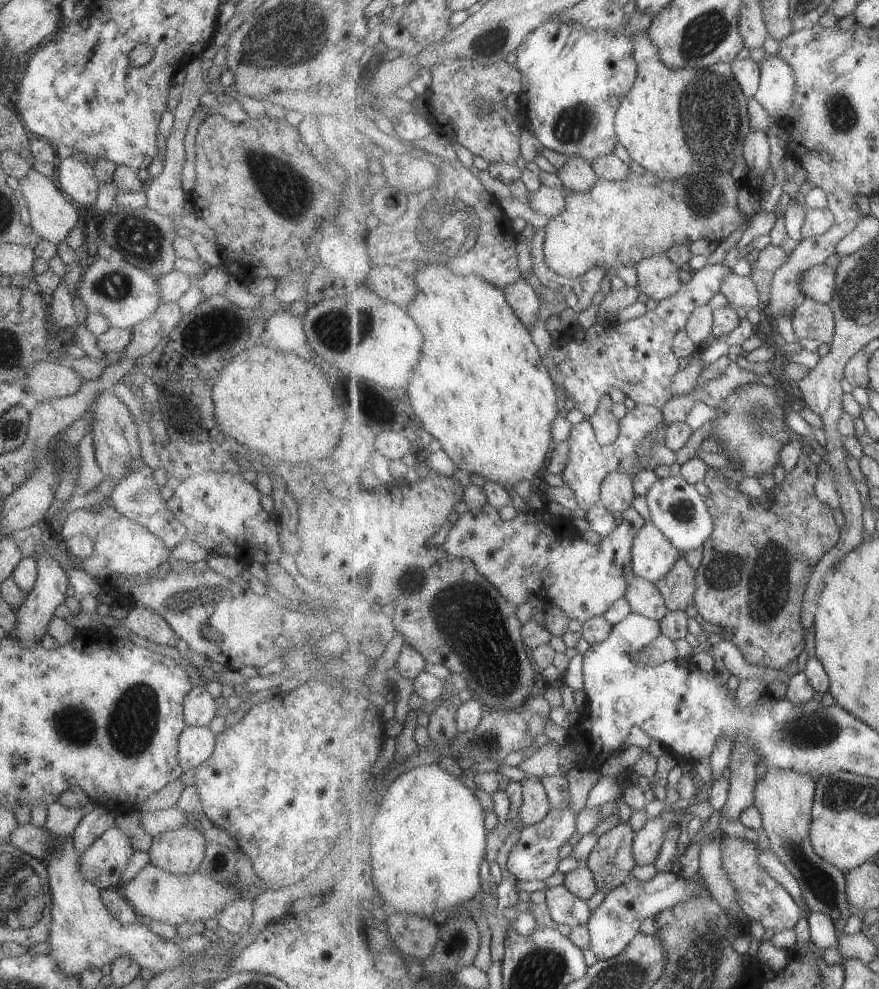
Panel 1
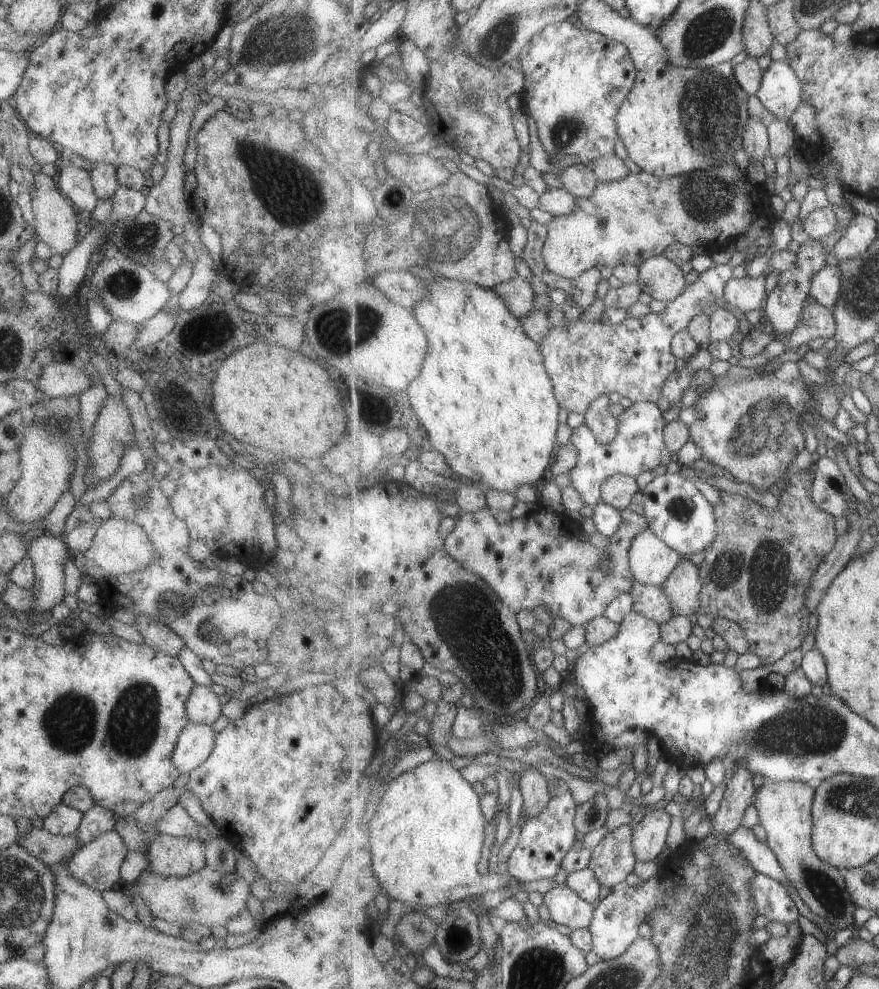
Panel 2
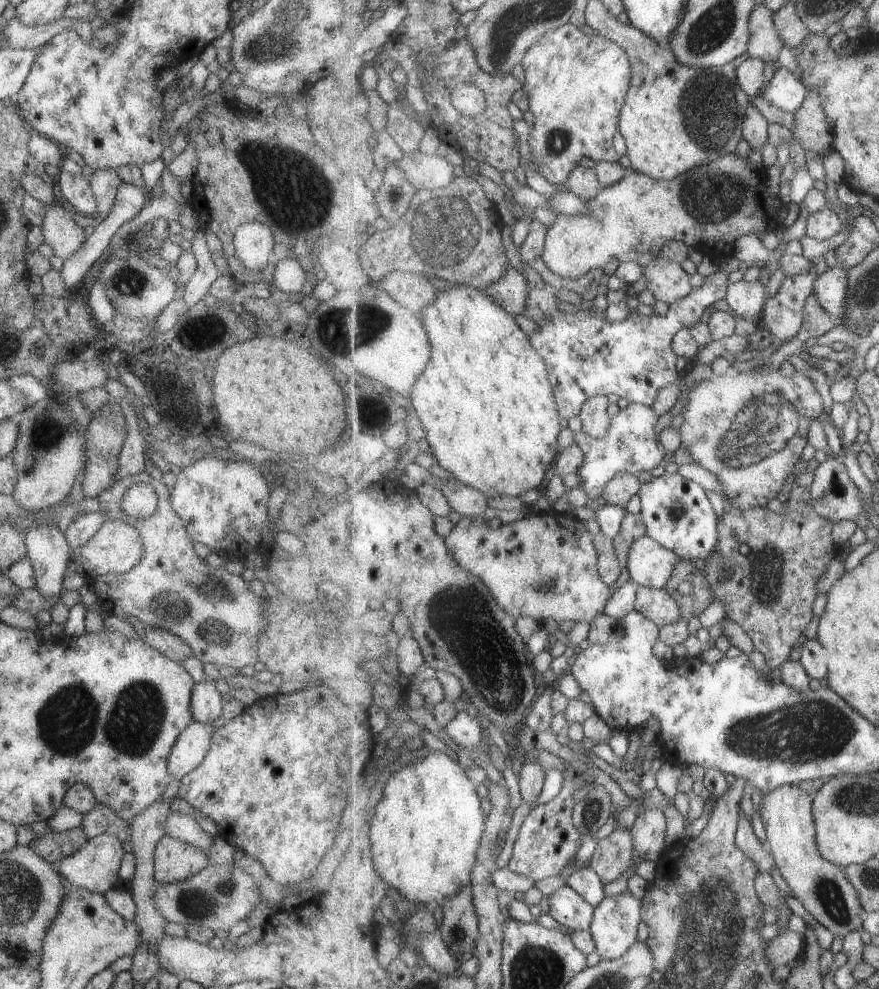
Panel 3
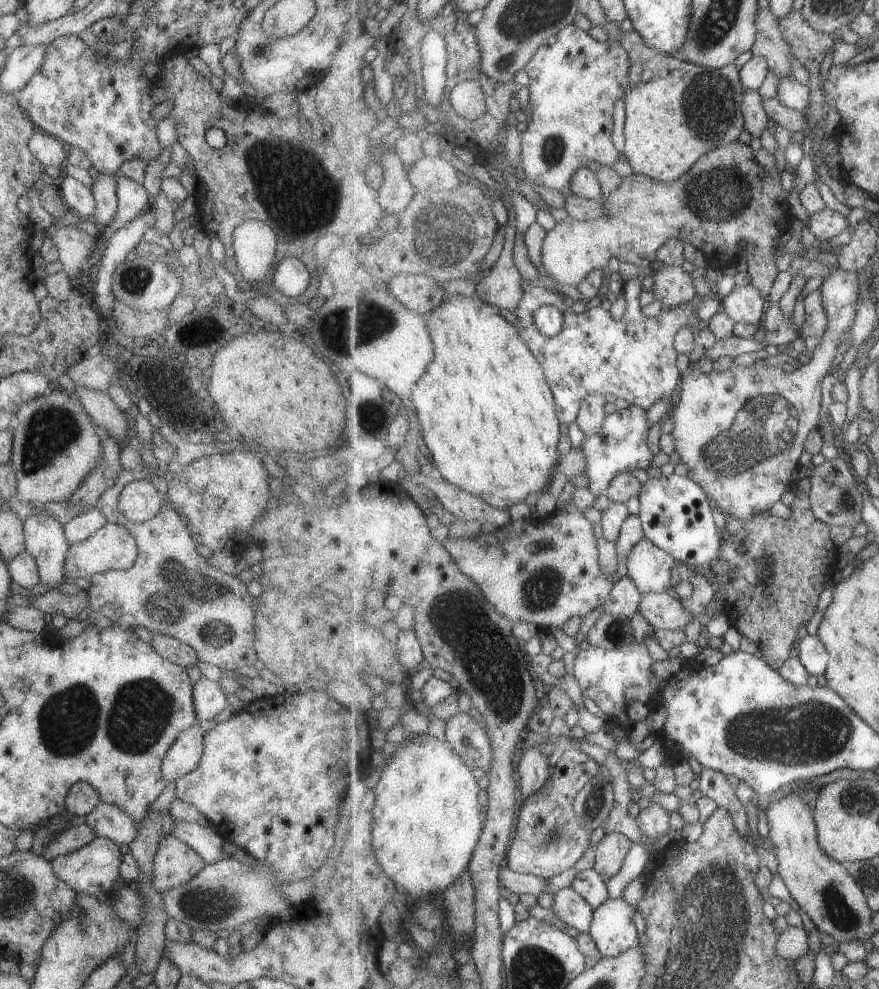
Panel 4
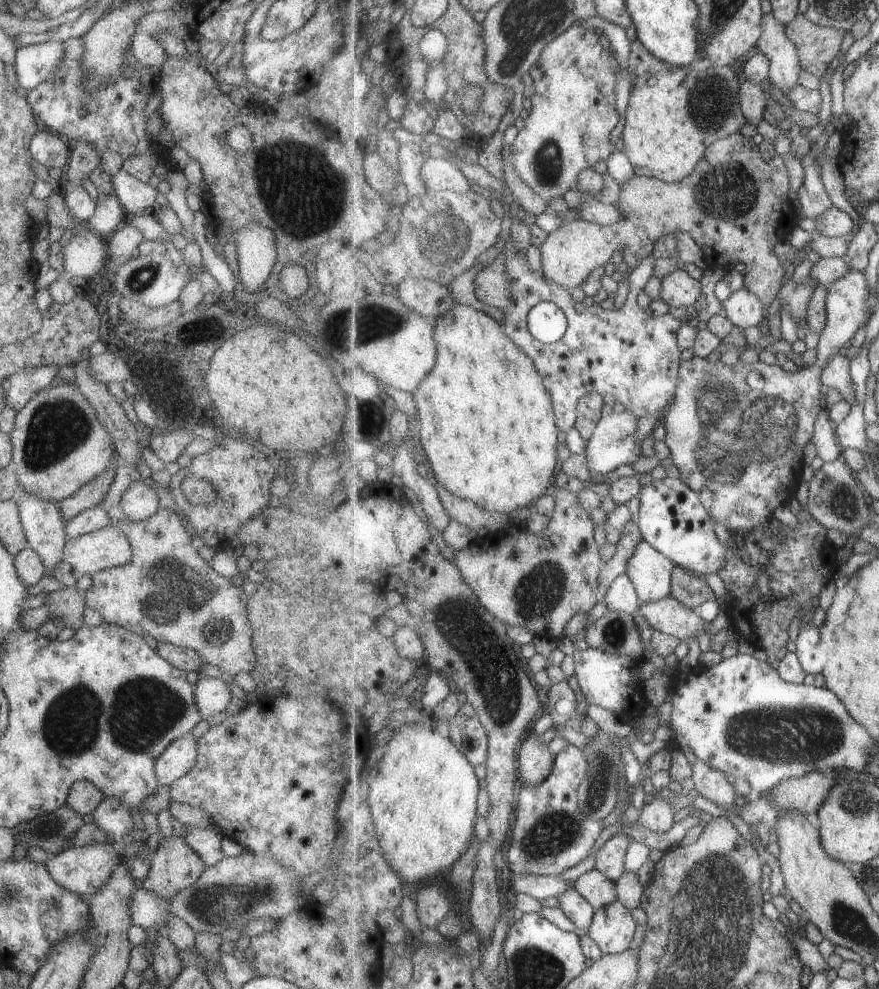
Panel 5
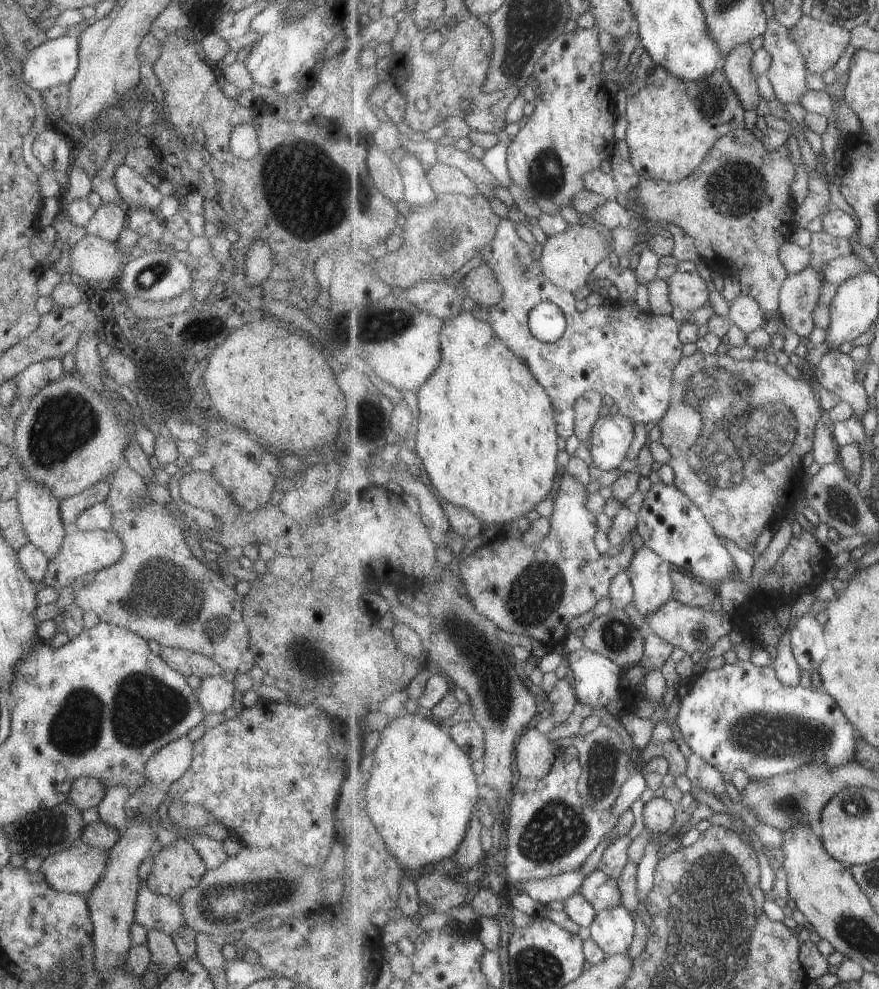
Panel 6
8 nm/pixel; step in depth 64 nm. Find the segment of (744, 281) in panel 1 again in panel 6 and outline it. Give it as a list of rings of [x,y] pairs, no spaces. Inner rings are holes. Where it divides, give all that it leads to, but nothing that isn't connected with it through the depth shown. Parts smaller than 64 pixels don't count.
[[[739,294],[730,302],[729,318],[745,334],[761,328],[767,321],[768,315],[751,296]]]

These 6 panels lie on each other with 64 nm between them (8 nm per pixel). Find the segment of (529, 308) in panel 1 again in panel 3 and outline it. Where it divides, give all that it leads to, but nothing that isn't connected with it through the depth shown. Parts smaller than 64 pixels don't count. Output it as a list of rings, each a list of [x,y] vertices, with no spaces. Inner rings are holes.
[[[508,264],[502,278],[481,290],[509,315],[524,314],[530,292],[529,284],[525,280],[524,272],[513,268],[511,264]]]

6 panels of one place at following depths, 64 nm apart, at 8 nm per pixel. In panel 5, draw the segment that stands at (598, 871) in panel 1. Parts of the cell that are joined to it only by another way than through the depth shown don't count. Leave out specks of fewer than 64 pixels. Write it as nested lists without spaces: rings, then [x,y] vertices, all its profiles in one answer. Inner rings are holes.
[[[624,832],[615,834],[597,853],[595,869],[612,881],[620,881],[626,872],[626,855],[633,839]]]

